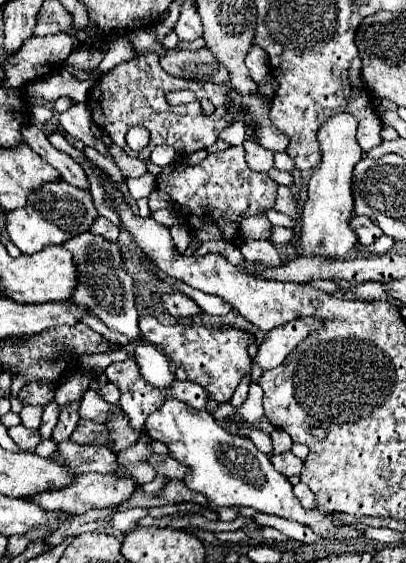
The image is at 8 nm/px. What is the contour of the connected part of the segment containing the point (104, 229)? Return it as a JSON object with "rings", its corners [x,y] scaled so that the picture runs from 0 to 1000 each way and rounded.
{"rings":[[[241,385],[241,389],[232,393],[232,400],[222,403],[222,414],[246,417],[246,421],[256,421],[256,425],[266,425],[266,428],[286,428],[291,417],[296,417],[296,407],[291,407],[286,400],[276,400],[261,385]]]}

